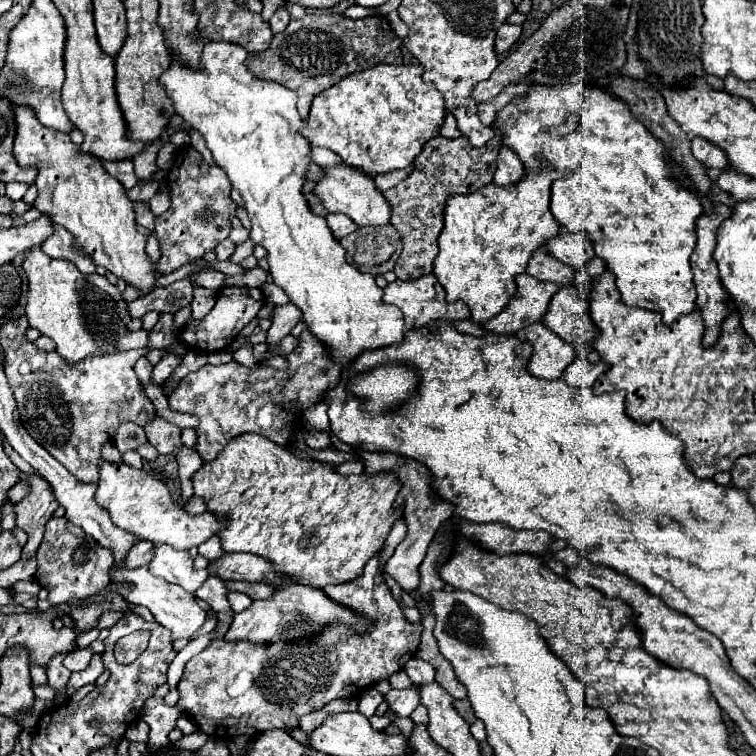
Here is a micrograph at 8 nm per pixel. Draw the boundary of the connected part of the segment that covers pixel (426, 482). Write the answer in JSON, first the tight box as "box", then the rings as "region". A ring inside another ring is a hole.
{"box":[355,448,453,592],"region":[[[355,448],[355,454],[363,460],[363,472],[367,476],[373,474],[393,474],[399,482],[401,482],[401,494],[405,500],[405,522],[407,522],[407,536],[405,540],[395,548],[395,554],[389,558],[389,562],[385,564],[387,574],[401,584],[401,588],[405,592],[415,592],[419,588],[419,564],[423,562],[425,554],[427,554],[427,546],[433,540],[433,536],[447,524],[449,516],[453,516],[453,504],[441,500],[441,498],[433,498],[431,492],[431,476],[429,470],[423,468],[419,462],[405,458],[405,456],[395,456],[391,452],[367,452],[363,448]],[[403,568],[417,568],[417,570],[403,570]]]}

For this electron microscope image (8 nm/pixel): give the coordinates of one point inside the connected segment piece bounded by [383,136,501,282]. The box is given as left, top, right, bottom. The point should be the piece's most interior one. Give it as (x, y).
(444, 167)

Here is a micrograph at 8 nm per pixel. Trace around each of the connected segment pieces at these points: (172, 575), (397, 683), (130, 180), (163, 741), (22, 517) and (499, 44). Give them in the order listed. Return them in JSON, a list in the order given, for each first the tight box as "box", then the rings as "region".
[{"box":[149,546,209,594],"region":[[[155,546],[153,560],[149,564],[149,572],[153,576],[159,576],[171,584],[177,584],[185,588],[189,594],[195,594],[195,590],[209,578],[207,570],[195,570],[193,558],[187,550],[175,550],[171,546]]]},{"box":[389,670,413,690],"region":[[[403,670],[397,672],[397,674],[393,674],[389,678],[389,684],[391,684],[391,688],[397,688],[397,690],[403,690],[403,688],[411,688],[413,686],[413,682],[409,680],[409,676]]]},{"box":[103,160,139,190],"region":[[[115,160],[115,162],[103,162],[103,168],[109,176],[119,180],[125,190],[131,190],[139,178],[133,172],[133,162],[131,160]]]},{"box":[141,696,181,748],"region":[[[152,696],[145,702],[143,707],[143,715],[141,719],[150,727],[149,748],[161,748],[167,746],[167,736],[169,732],[175,728],[177,718],[181,716],[181,708],[179,706],[167,706],[163,702],[163,698]]]},{"box":[15,474,59,558],"region":[[[37,474],[35,476],[23,476],[29,480],[31,490],[29,494],[15,506],[17,514],[17,526],[23,528],[29,536],[27,544],[23,546],[21,558],[33,558],[45,532],[45,522],[51,518],[53,510],[59,508],[57,500],[53,500],[53,492],[49,492],[49,484],[41,480]]]},{"box":[495,24,521,52],"region":[[[503,24],[499,30],[497,30],[497,38],[495,38],[495,50],[497,52],[505,52],[509,50],[517,38],[521,34],[521,26],[513,26],[513,24]]]}]

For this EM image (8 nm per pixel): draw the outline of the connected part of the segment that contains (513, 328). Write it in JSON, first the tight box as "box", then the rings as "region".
{"box":[481,274,559,334],"region":[[[519,274],[515,278],[517,294],[509,300],[503,312],[481,324],[481,328],[493,334],[515,334],[517,330],[541,320],[549,300],[559,290],[555,284],[545,284],[531,280],[529,274]]]}

